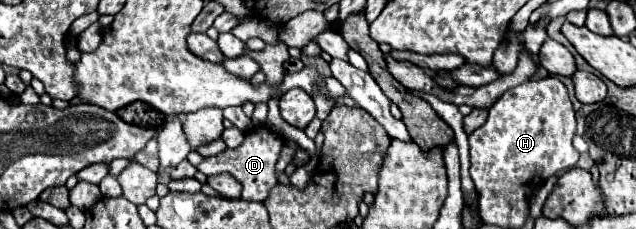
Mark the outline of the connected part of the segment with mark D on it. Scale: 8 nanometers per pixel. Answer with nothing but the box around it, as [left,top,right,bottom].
[197,126,283,202]

